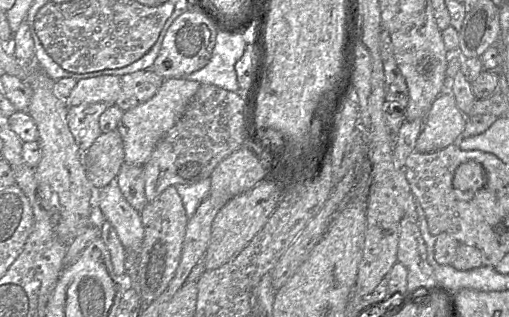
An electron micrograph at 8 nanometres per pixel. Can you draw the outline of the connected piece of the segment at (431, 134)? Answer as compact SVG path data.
M441 93L432 103L424 119L423 128L417 138L415 151L429 153L454 144L463 132L467 116L458 108L452 93Z

